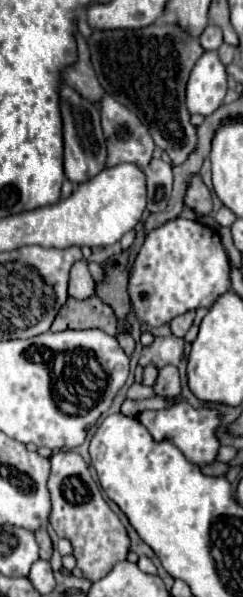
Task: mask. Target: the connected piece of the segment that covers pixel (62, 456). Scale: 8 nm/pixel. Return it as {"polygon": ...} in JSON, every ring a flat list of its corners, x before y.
{"polygon":[[58,451,50,457,52,473,48,479,48,491,52,495,50,525,60,537,70,539,74,545,74,557,84,571,84,579,102,579,118,561,126,559,130,539,124,525,102,499,100,487,94,483,86,461,76,451]]}

